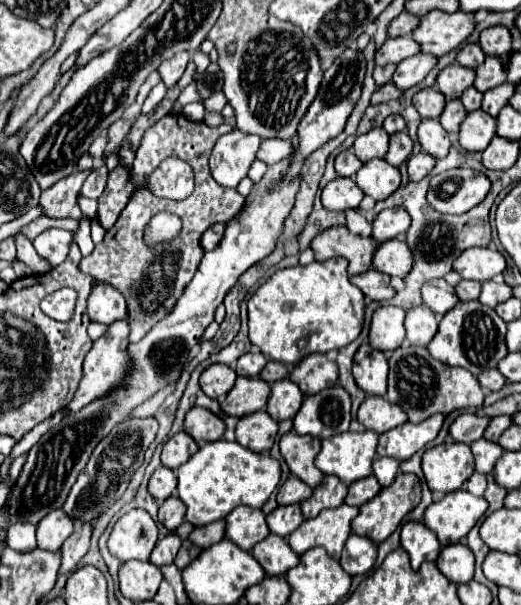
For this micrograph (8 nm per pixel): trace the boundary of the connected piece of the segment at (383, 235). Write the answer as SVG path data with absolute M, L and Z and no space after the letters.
M402 207L398 209L384 209L372 223L372 237L376 241L388 241L406 233L410 227L410 215Z

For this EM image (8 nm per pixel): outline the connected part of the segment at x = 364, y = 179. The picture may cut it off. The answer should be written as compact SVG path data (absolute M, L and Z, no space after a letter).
M370 159L356 173L356 183L366 195L382 201L400 187L400 171L384 159Z

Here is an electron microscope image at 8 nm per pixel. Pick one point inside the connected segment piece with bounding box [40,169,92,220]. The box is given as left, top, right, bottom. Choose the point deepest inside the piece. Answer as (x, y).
(59, 201)

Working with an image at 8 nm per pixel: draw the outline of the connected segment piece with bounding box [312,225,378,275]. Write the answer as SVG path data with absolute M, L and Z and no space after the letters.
M344 225L324 229L312 239L312 249L318 261L342 255L348 259L348 273L358 275L372 267L372 255L378 243L372 237L360 237L350 233Z

